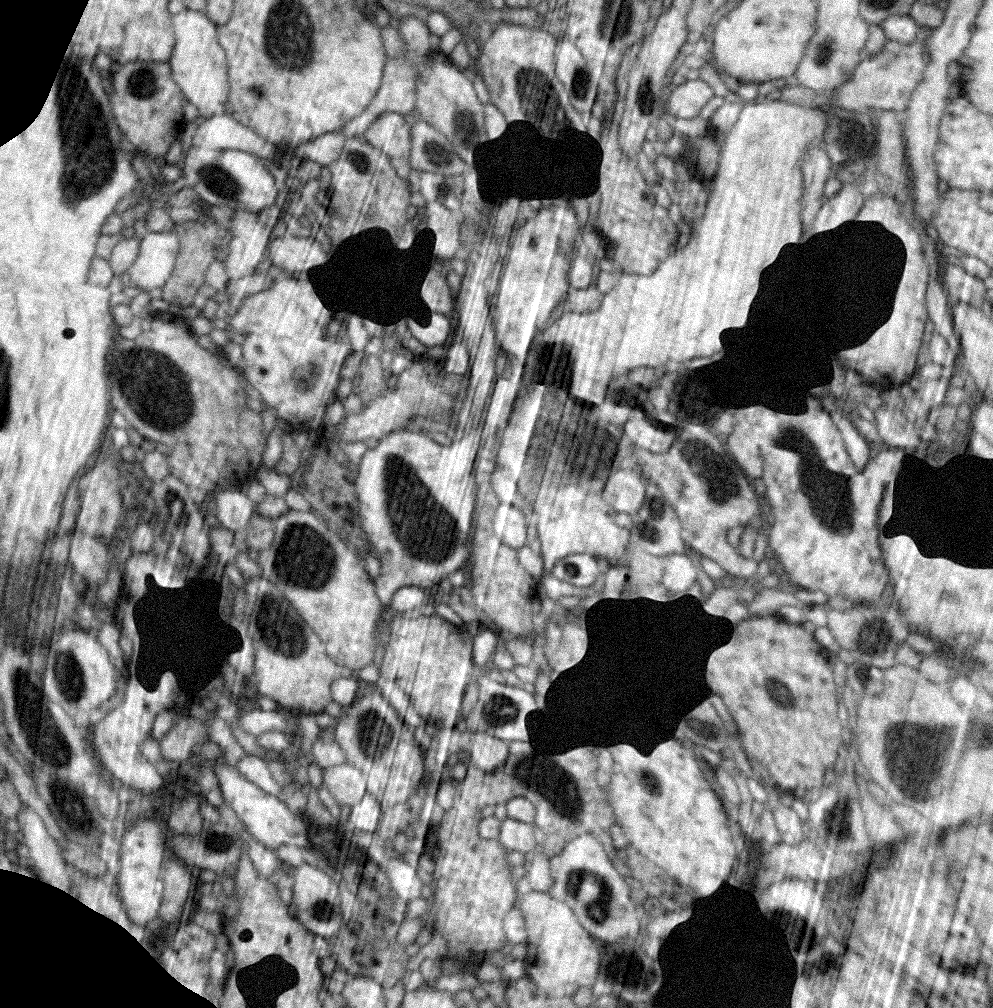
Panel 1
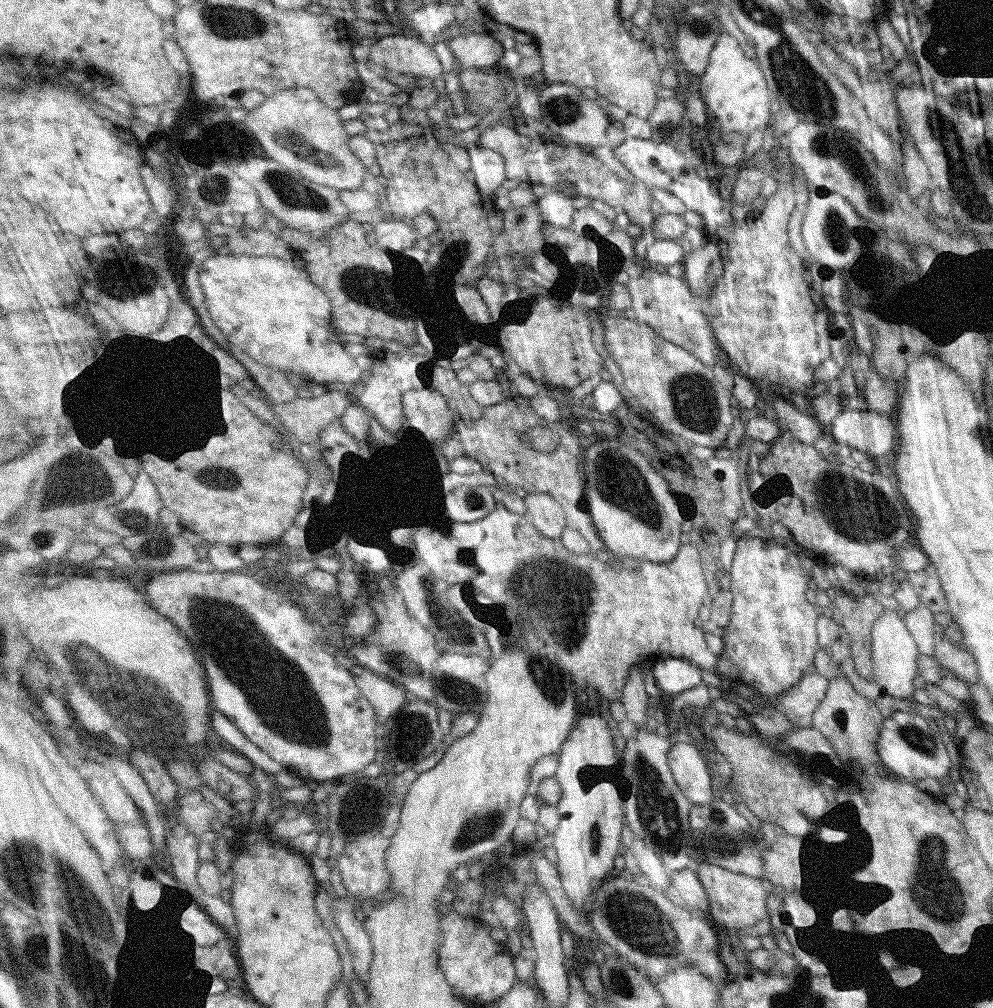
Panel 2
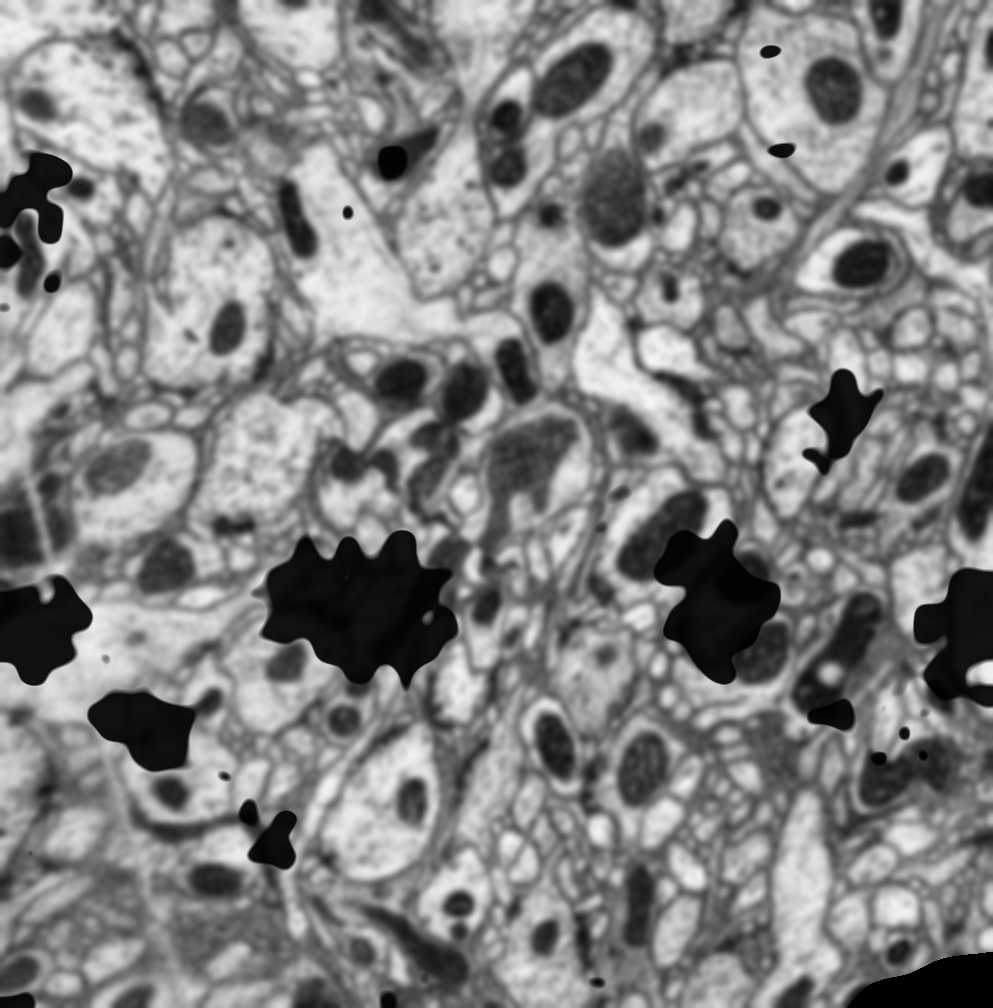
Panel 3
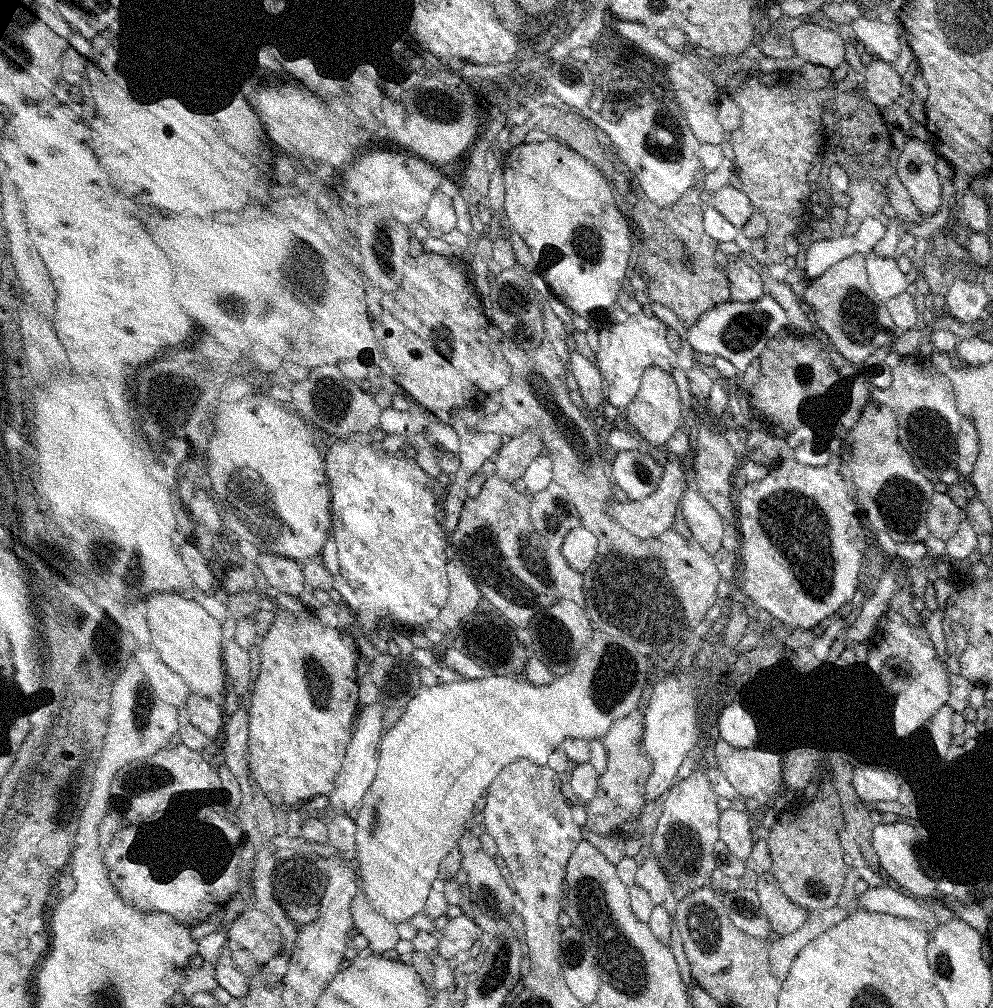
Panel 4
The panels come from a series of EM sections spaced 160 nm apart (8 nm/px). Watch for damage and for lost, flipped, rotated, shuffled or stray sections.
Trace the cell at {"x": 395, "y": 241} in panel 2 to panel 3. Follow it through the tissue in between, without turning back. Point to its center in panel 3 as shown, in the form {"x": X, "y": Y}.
{"x": 527, "y": 867}

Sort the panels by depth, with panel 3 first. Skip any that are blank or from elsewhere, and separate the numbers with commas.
3, 4, 1, 2

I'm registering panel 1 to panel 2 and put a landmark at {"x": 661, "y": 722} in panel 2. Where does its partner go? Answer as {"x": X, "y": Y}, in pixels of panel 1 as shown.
{"x": 453, "y": 293}

